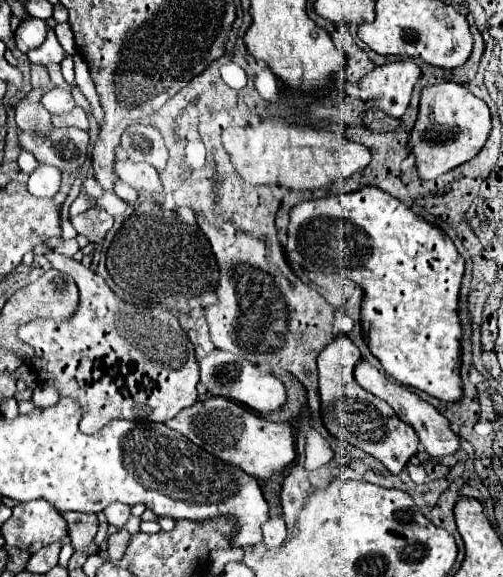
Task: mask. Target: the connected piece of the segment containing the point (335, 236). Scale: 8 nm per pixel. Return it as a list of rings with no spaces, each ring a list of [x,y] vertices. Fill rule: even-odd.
[[[368,185],[352,193],[298,203],[290,211],[286,255],[306,271],[340,273],[362,287],[362,337],[388,375],[392,375],[398,383],[426,391],[436,399],[460,399],[462,381],[458,359],[462,327],[458,317],[458,291],[464,275],[464,259],[458,255],[446,233],[414,215],[390,193]],[[352,251],[354,255],[358,253],[360,259],[352,261]]]

